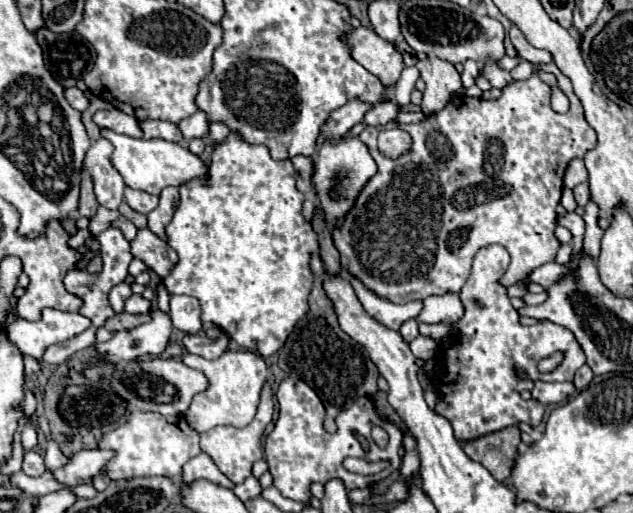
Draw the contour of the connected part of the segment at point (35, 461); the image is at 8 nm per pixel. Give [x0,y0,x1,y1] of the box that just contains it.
[22,451,46,477]

